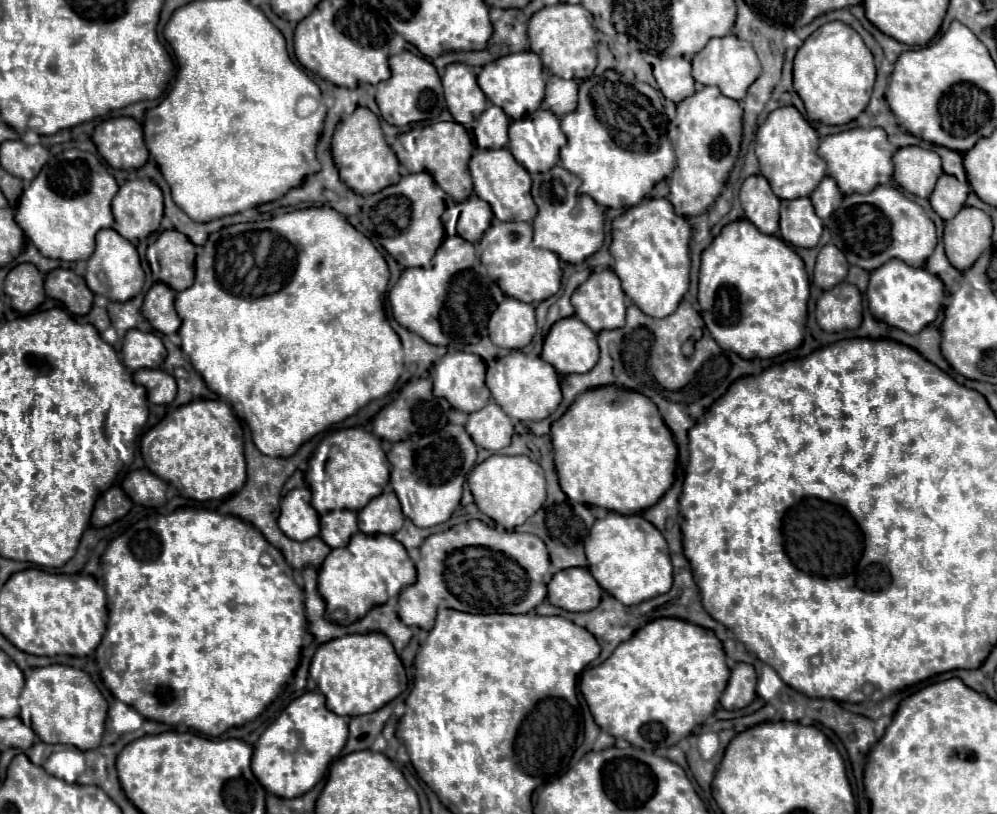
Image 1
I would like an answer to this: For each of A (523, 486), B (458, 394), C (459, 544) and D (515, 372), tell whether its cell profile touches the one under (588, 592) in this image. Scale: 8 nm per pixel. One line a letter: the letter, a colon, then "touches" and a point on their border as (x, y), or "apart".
A: apart
B: apart
C: touches (549, 580)
D: apart

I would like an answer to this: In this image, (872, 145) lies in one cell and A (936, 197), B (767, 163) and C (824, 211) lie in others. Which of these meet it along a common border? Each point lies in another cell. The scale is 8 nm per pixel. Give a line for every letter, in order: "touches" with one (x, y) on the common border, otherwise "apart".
A: apart
B: touches (821, 157)
C: touches (836, 183)

